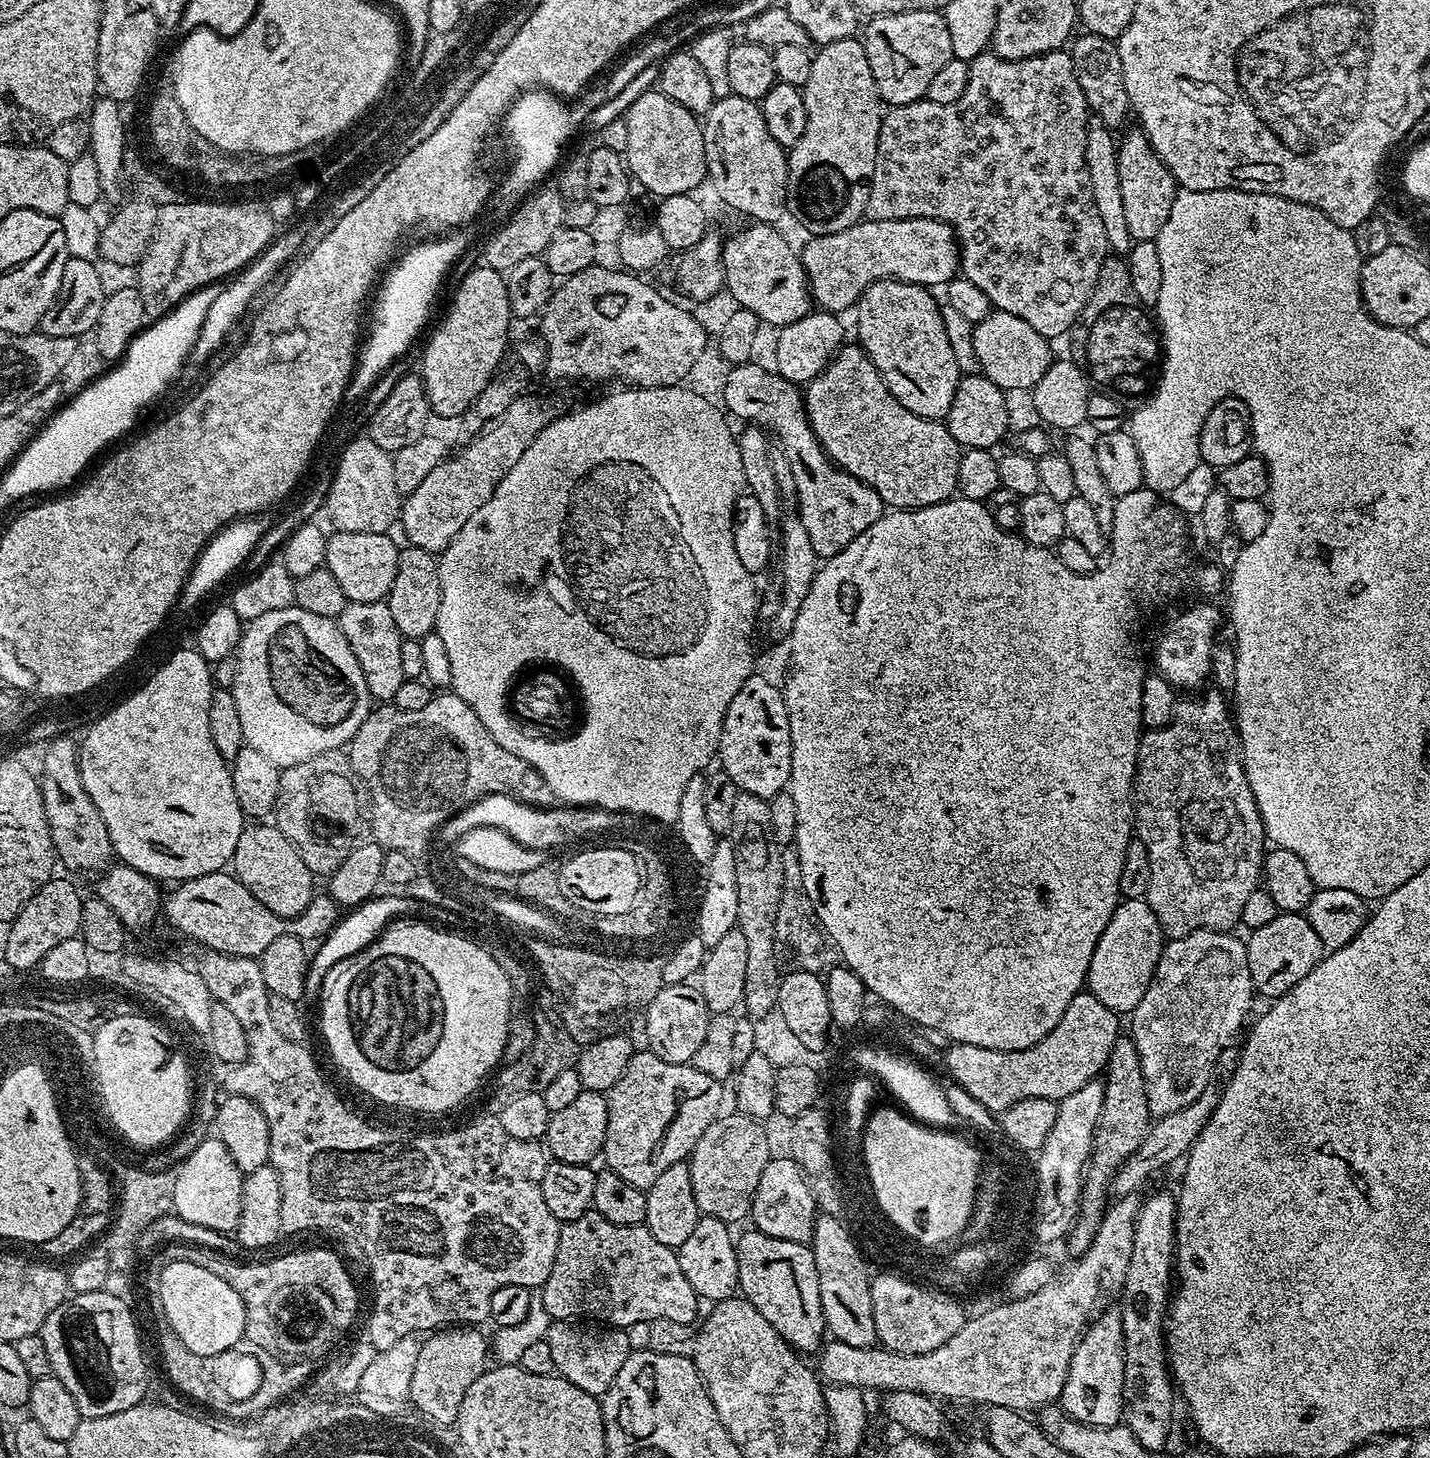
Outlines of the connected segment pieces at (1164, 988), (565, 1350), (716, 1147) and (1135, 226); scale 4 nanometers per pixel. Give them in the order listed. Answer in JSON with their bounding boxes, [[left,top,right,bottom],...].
[[1130,928,1254,1118],[546,1320,630,1398],[687,1114,770,1222],[1117,130,1178,241]]

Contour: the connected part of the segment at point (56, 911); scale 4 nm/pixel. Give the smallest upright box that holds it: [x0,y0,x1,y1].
[2,878,83,972]

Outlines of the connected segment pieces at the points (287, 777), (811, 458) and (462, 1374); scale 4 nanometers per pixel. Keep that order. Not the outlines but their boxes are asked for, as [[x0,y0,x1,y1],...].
[[274,750,366,878],[723,363,886,558],[408,1326,490,1425]]

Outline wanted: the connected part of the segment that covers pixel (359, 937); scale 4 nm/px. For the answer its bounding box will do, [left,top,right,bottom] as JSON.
[303,894,424,1001]

